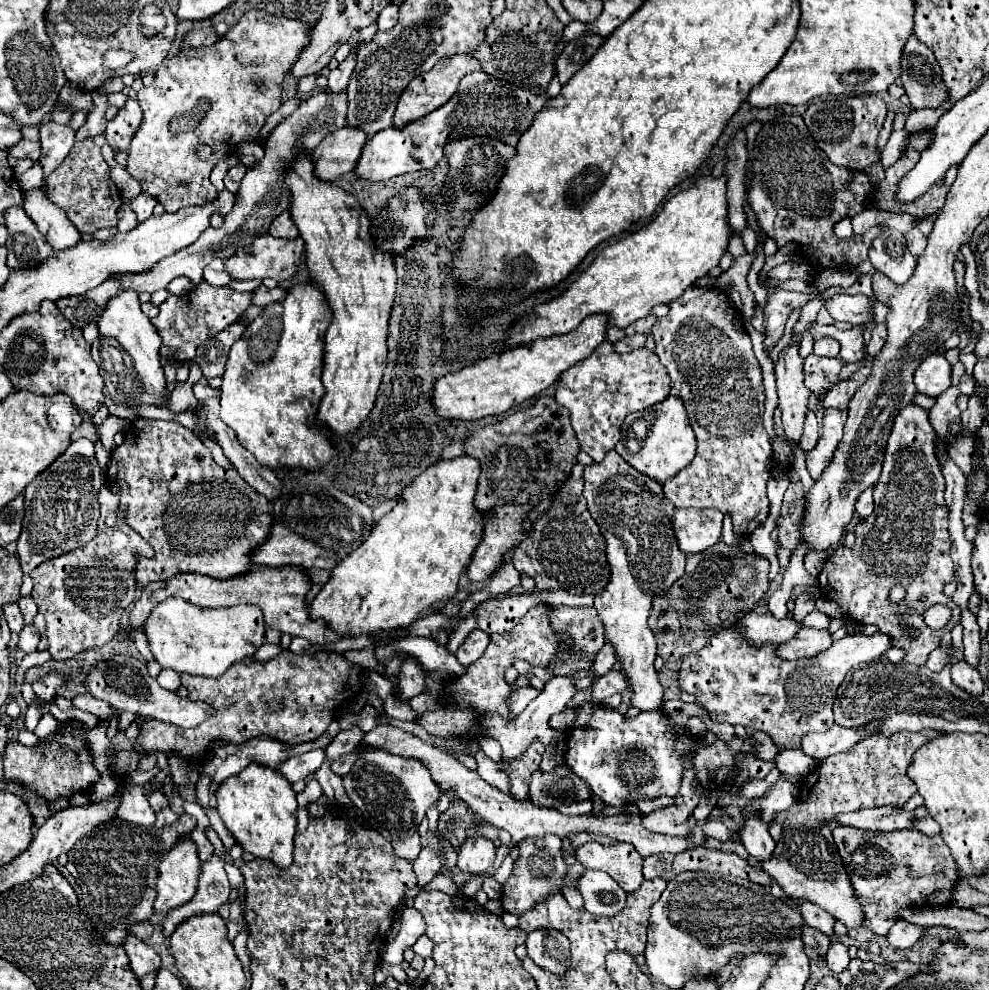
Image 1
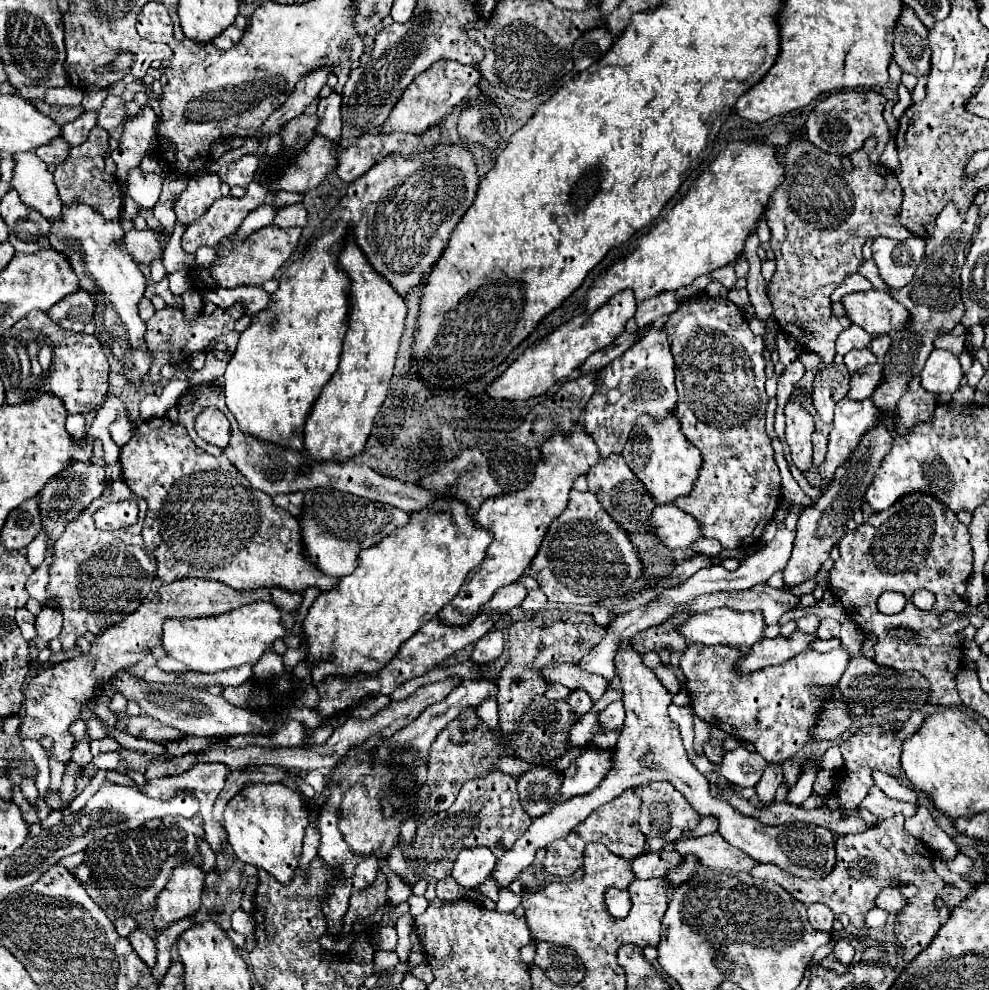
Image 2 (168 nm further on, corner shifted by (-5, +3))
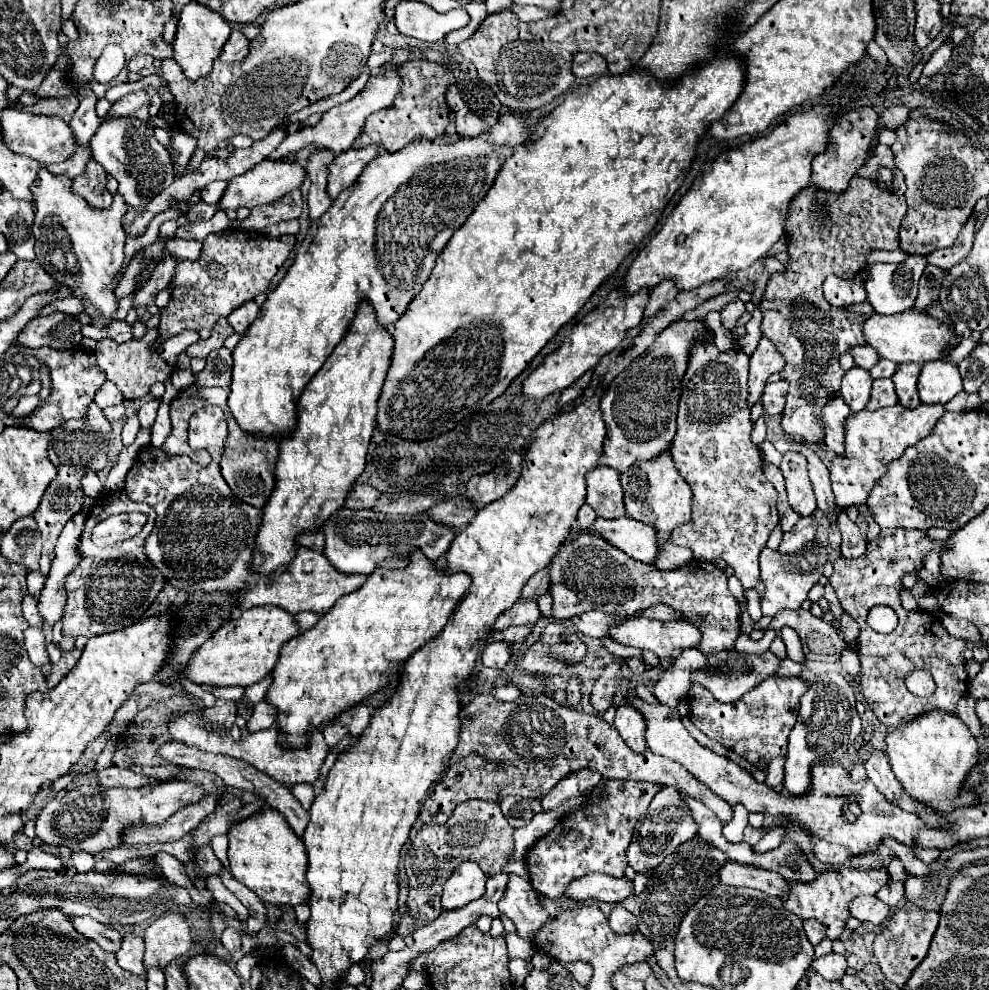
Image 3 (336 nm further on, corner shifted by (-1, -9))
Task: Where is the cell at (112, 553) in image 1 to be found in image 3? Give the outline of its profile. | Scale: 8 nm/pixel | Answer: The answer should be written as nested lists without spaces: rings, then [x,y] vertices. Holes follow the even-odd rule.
[[[133,502],[133,508],[143,508],[143,514],[149,518],[143,532],[139,536],[125,540],[123,544],[115,544],[113,548],[95,548],[89,544],[89,530],[83,534],[79,544],[81,548],[81,562],[79,566],[67,576],[67,604],[63,614],[63,634],[65,636],[95,636],[121,630],[123,626],[131,626],[137,622],[145,610],[153,604],[157,594],[163,590],[165,578],[163,574],[149,562],[143,550],[145,538],[151,534],[155,524],[155,510],[147,504]]]

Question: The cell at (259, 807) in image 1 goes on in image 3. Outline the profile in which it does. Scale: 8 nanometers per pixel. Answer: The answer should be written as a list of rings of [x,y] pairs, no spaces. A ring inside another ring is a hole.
[[[267,808],[267,812],[259,812],[259,816],[243,820],[243,824],[235,824],[235,828],[229,828],[229,866],[231,874],[249,890],[253,890],[265,904],[293,908],[297,904],[309,902],[311,888],[305,878],[305,844],[295,836],[295,832],[291,832],[287,820],[273,808]]]

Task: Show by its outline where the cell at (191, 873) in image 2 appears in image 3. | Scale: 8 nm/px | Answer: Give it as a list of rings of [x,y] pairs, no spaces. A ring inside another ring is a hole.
[[[165,914],[153,922],[145,934],[145,968],[165,968],[171,960],[183,956],[191,948],[191,934],[185,916]]]

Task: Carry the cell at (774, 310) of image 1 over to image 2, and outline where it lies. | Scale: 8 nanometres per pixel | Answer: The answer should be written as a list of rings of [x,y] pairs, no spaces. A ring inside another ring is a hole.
[[[859,273],[853,274],[853,276],[847,276],[847,280],[843,280],[843,284],[834,290],[831,295],[831,301],[833,303],[839,302],[845,294],[851,294],[851,292],[861,292],[872,289],[873,286],[869,280],[860,275]]]

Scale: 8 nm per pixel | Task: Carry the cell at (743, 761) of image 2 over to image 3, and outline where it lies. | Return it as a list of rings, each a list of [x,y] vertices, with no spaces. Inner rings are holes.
[[[735,806],[733,808],[733,818],[731,818],[731,822],[727,822],[725,826],[723,826],[723,836],[729,840],[729,842],[741,842],[743,840],[743,830],[745,830],[745,826],[749,824],[747,822],[747,810],[745,808],[739,808],[739,806]]]

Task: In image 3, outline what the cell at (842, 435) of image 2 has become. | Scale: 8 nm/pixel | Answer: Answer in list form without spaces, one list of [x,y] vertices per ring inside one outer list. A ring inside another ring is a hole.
[[[895,404],[891,408],[881,408],[875,412],[863,410],[849,416],[845,456],[837,456],[831,462],[831,484],[837,506],[847,508],[851,504],[863,504],[875,482],[887,472],[889,462],[897,460],[905,452],[905,448],[927,438],[943,412],[945,408],[941,404],[919,404],[917,408],[905,408],[901,404]]]

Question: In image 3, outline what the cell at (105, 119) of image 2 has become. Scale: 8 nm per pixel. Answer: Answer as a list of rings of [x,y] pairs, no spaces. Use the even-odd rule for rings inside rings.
[[[137,90],[115,102],[109,116],[139,116],[141,120],[149,120],[149,104],[149,94],[145,90]]]

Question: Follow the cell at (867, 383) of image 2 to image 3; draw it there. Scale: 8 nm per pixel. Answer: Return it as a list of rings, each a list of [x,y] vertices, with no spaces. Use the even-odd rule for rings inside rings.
[[[891,378],[873,380],[873,390],[871,390],[871,400],[867,404],[867,410],[879,410],[895,404],[897,404],[897,394],[893,388],[893,380]]]

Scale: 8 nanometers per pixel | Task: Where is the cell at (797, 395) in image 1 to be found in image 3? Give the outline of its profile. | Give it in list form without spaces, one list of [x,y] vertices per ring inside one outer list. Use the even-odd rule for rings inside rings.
[[[787,452],[783,454],[783,460],[779,464],[783,476],[785,476],[785,486],[787,486],[787,496],[791,508],[799,516],[809,516],[815,512],[815,494],[811,488],[811,480],[807,476],[807,460],[803,454],[797,452]]]

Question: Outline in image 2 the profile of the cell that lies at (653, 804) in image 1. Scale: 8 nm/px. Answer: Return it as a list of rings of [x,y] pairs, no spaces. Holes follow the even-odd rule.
[[[649,782],[637,786],[635,792],[643,800],[639,824],[647,840],[663,838],[673,826],[695,828],[701,820],[671,782]]]

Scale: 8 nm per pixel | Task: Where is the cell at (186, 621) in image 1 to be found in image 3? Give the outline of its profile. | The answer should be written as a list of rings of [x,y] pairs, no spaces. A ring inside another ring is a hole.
[[[251,608],[245,610],[239,618],[230,620],[215,632],[195,656],[191,656],[191,664],[187,666],[187,678],[197,684],[213,684],[213,686],[251,686],[263,680],[275,660],[279,658],[279,648],[297,636],[299,624],[295,616],[283,612],[281,608]]]

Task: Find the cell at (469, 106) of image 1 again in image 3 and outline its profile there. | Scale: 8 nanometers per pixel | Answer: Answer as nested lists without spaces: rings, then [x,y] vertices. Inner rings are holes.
[[[365,146],[365,148],[351,148],[335,156],[335,160],[327,166],[327,194],[331,196],[331,200],[335,200],[341,190],[349,188],[377,154],[379,148]]]

